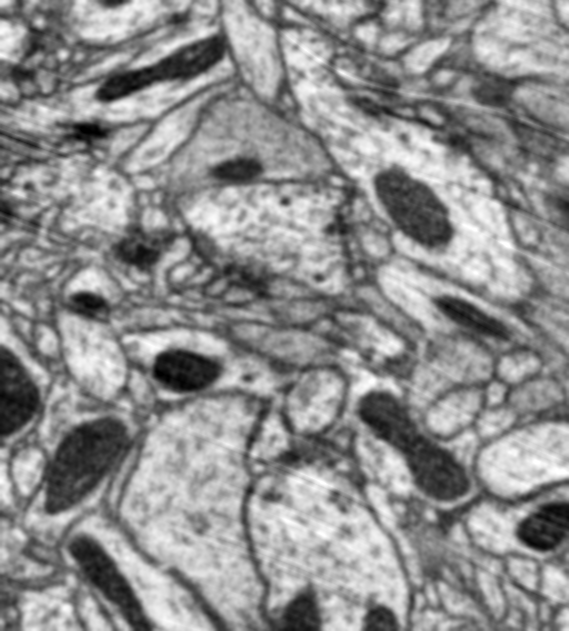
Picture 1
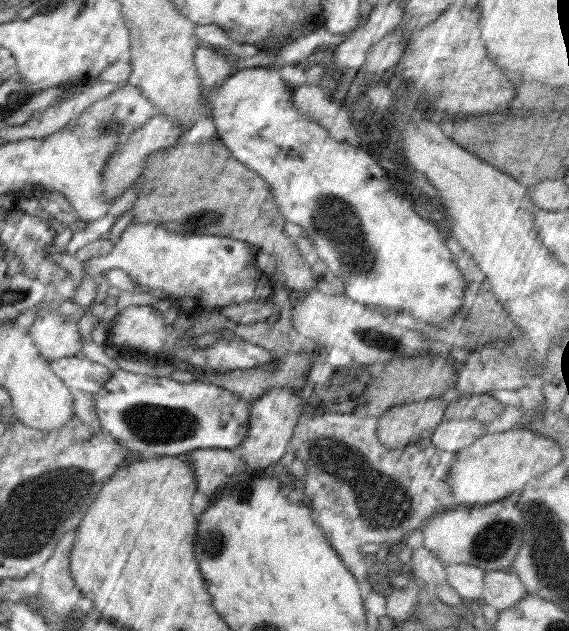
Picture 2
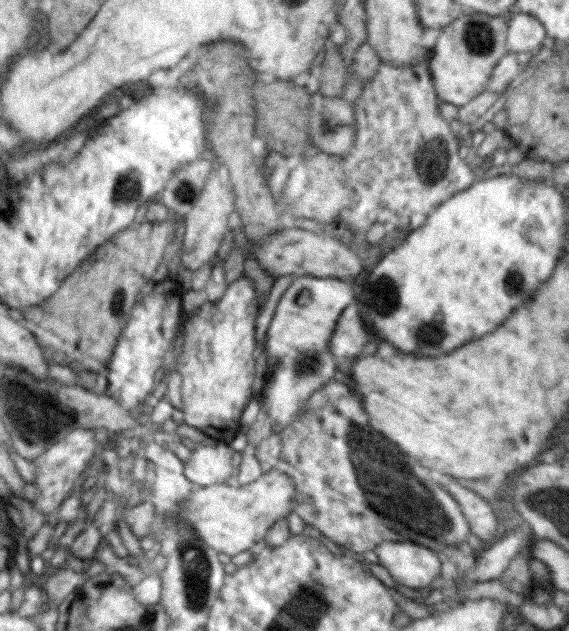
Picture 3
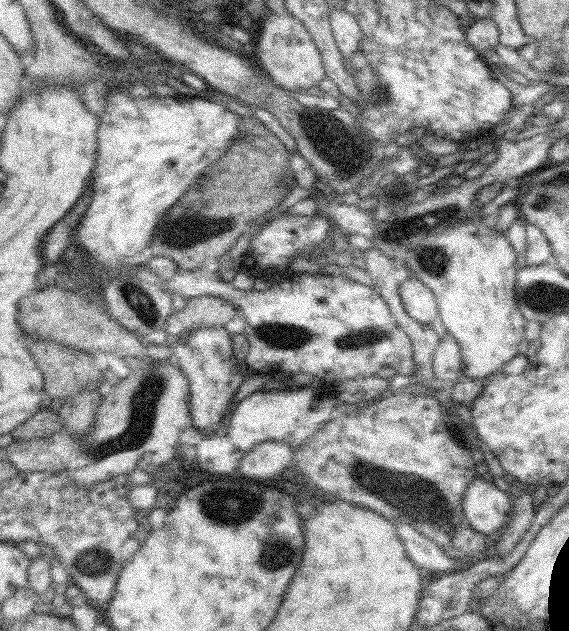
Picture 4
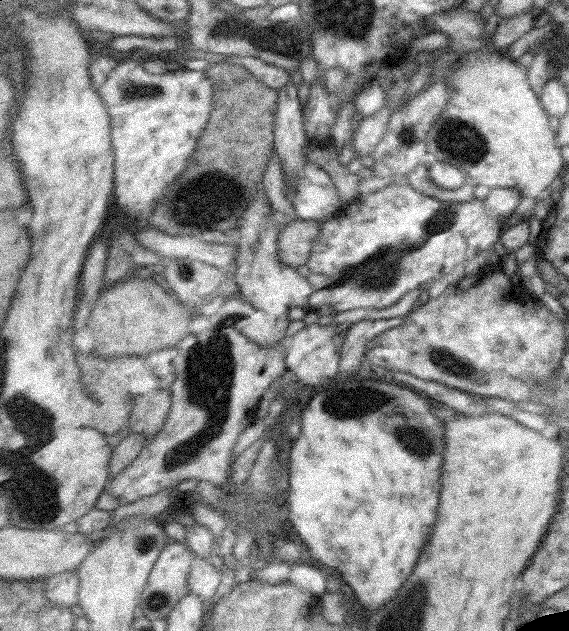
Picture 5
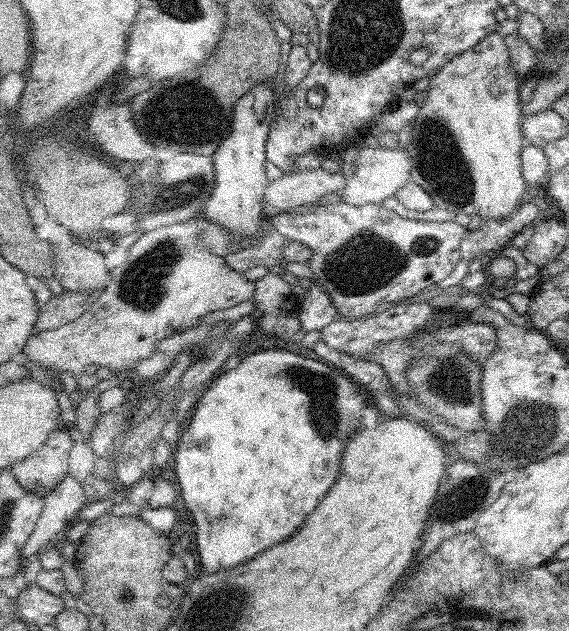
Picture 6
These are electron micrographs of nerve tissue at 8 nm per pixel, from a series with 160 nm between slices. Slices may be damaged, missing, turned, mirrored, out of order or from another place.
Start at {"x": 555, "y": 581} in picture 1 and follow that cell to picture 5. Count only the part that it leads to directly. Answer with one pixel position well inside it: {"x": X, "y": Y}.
{"x": 187, "y": 618}

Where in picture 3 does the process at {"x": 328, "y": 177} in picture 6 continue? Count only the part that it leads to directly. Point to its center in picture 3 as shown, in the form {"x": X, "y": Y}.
{"x": 205, "y": 227}

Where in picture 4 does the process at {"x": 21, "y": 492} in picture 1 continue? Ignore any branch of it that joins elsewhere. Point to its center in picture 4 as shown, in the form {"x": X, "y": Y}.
{"x": 487, "y": 508}

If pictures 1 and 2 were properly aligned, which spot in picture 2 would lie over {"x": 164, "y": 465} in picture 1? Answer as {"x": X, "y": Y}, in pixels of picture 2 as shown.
{"x": 119, "y": 516}

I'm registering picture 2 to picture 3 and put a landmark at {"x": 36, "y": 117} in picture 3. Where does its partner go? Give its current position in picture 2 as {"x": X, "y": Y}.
{"x": 388, "y": 108}

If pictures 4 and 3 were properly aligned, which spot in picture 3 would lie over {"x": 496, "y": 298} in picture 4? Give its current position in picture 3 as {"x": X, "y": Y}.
{"x": 194, "y": 534}

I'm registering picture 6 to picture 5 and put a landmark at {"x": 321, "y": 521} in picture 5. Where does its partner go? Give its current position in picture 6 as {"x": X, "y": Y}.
{"x": 195, "y": 476}

